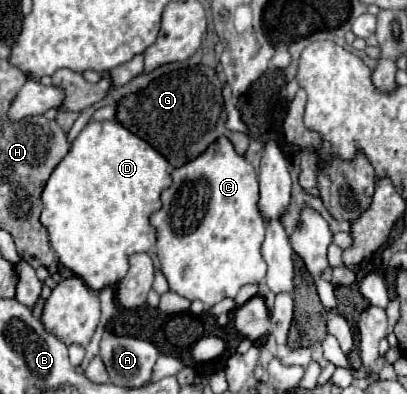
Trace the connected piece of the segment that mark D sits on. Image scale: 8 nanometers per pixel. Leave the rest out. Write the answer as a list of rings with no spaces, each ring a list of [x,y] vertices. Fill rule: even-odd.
[[[89,121],[87,127],[77,135],[77,139],[71,143],[71,149],[69,153],[63,157],[63,161],[53,169],[45,189],[43,189],[43,213],[41,213],[41,223],[43,227],[47,229],[49,233],[49,241],[51,241],[51,247],[55,249],[59,261],[69,269],[73,271],[77,277],[81,277],[85,281],[85,285],[89,285],[93,291],[101,291],[103,287],[107,285],[115,285],[117,281],[121,281],[129,269],[129,257],[133,253],[143,253],[143,251],[149,251],[153,245],[155,245],[155,229],[149,225],[149,217],[151,213],[159,211],[161,209],[161,193],[163,189],[167,189],[171,185],[171,177],[169,177],[169,171],[167,171],[169,163],[165,161],[165,157],[161,153],[157,153],[147,141],[143,141],[141,137],[133,135],[129,129],[125,129],[119,121]]]

